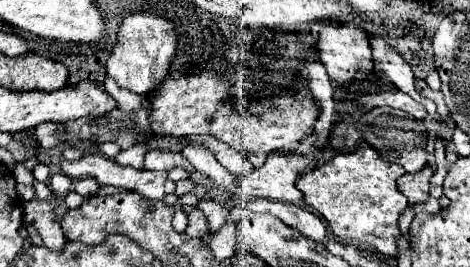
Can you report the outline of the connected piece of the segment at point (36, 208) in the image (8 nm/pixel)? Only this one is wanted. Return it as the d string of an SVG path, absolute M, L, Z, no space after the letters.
M33 199L33 201L23 203L23 221L31 223L37 229L37 233L43 237L45 247L59 251L65 245L67 239L57 221L55 205L51 201Z

